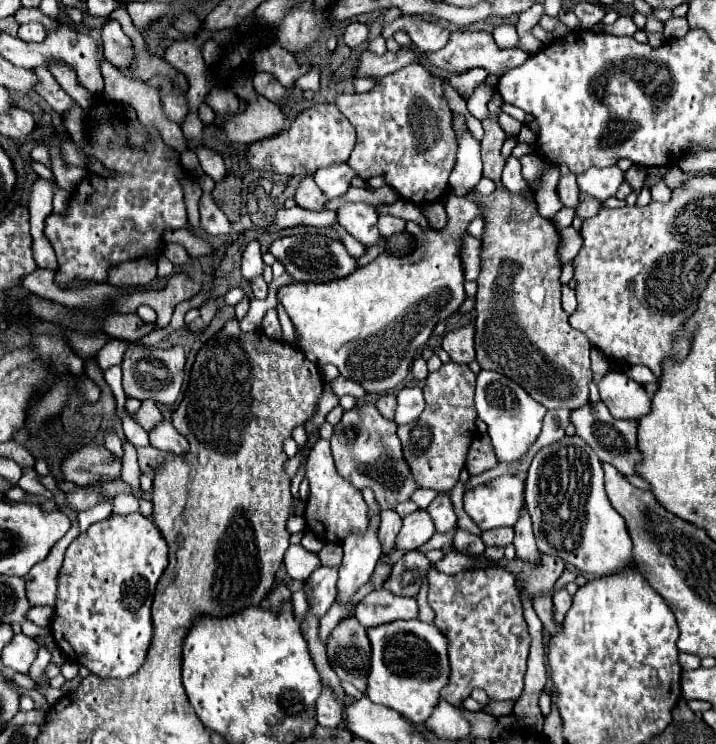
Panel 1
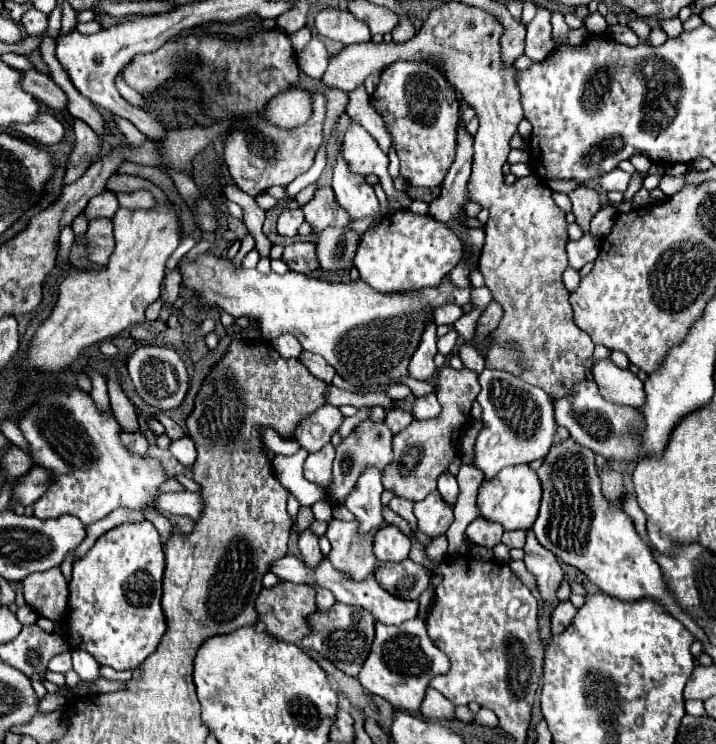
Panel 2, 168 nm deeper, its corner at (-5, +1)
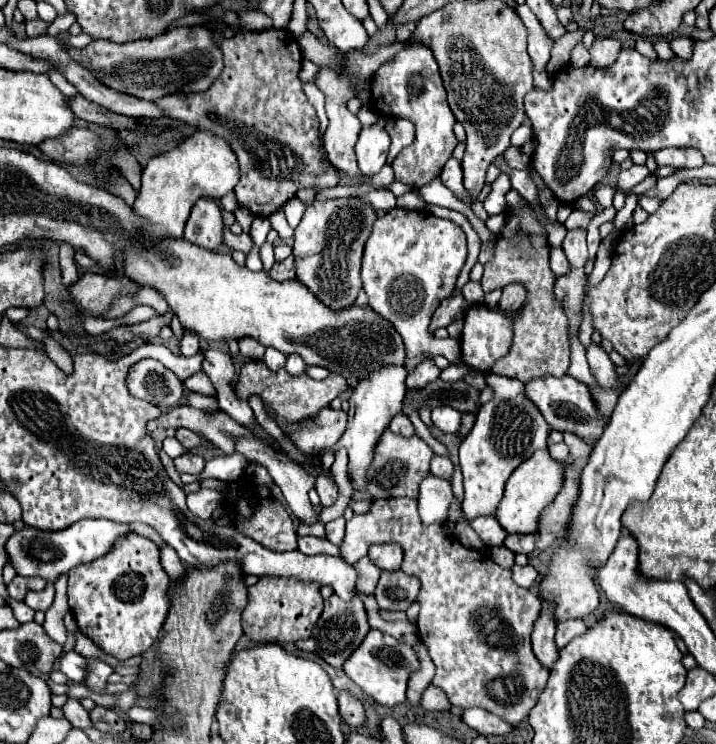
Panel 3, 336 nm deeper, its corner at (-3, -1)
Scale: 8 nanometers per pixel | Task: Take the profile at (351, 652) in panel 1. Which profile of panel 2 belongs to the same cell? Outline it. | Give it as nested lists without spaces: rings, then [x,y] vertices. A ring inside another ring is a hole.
[[[335,603],[331,609],[327,611],[317,611],[309,617],[313,631],[301,641],[303,649],[315,649],[317,653],[321,653],[325,659],[329,659],[337,669],[341,669],[347,675],[357,677],[361,663],[365,659],[365,655],[369,653],[373,635],[375,635],[375,619],[373,615],[369,615],[369,611],[361,609],[361,607],[351,607],[345,603]]]

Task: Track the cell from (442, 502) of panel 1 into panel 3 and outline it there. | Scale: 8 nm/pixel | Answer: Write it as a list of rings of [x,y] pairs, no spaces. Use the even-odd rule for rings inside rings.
[[[435,455],[431,459],[431,475],[433,477],[443,477],[445,481],[451,481],[451,477],[453,477],[453,463],[447,457]]]

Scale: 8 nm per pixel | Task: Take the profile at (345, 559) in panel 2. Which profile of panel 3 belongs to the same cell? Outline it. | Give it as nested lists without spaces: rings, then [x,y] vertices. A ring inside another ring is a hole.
[[[409,497],[381,499],[373,503],[369,513],[353,515],[353,519],[347,521],[347,533],[343,537],[343,543],[339,545],[341,559],[345,559],[349,565],[355,565],[361,557],[367,557],[369,545],[389,541],[395,541],[403,547],[403,572],[415,575],[421,581],[421,591],[417,595],[417,601],[421,603],[417,629],[419,641],[427,647],[427,653],[435,663],[433,685],[445,691],[451,705],[463,709],[481,707],[495,713],[511,727],[517,727],[533,709],[549,677],[549,669],[539,665],[539,659],[535,657],[529,639],[533,623],[541,611],[539,597],[535,597],[529,589],[515,585],[511,579],[511,571],[499,567],[493,559],[489,559],[485,551],[467,549],[455,537],[445,535],[441,523],[421,525],[417,501]]]

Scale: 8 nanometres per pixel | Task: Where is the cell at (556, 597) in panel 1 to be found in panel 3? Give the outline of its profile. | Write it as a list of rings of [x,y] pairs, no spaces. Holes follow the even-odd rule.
[[[581,619],[557,623],[557,633],[555,633],[555,643],[557,643],[557,647],[559,647],[559,649],[565,647],[573,637],[581,635],[585,629],[587,629],[587,625],[585,625]]]

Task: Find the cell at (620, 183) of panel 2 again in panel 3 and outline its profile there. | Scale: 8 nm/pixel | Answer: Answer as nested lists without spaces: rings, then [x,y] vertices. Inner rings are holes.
[[[633,165],[631,169],[619,173],[619,177],[617,177],[617,189],[621,189],[621,191],[631,191],[631,189],[633,189],[637,183],[641,183],[647,175],[649,175],[649,171],[647,171],[645,165],[643,165],[643,167]]]

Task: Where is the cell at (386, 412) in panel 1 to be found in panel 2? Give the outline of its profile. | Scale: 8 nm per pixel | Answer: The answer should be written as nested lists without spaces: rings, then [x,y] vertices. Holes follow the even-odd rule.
[[[391,409],[391,411],[387,411],[387,417],[385,417],[385,425],[393,433],[403,431],[411,421],[413,421],[413,415],[409,411],[405,411],[405,409]]]

